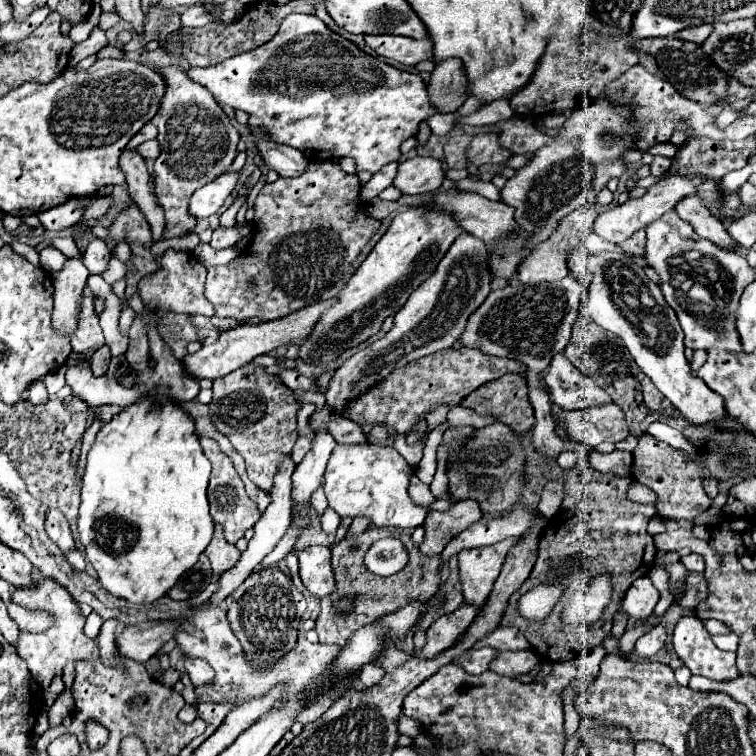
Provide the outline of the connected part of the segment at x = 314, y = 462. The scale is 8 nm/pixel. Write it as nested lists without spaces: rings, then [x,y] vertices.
[[[316,430],[316,440],[292,474],[292,506],[310,506],[312,494],[322,486],[326,462],[336,440],[326,430]]]

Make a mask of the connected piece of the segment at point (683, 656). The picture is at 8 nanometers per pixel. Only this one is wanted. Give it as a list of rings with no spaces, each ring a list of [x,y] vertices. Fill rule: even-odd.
[[[682,616],[678,620],[674,628],[674,650],[692,674],[714,680],[732,680],[738,676],[736,654],[720,650],[698,616]]]

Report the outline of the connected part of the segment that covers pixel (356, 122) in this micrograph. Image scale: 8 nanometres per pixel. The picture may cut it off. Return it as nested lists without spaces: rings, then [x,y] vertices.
[[[290,14],[288,18],[284,18],[284,22],[280,24],[280,30],[276,32],[276,36],[266,42],[264,46],[258,46],[256,50],[252,52],[246,52],[246,54],[238,54],[236,58],[228,58],[228,62],[220,62],[216,66],[208,66],[208,68],[190,68],[186,70],[188,78],[192,78],[194,82],[202,84],[204,88],[210,90],[210,94],[216,98],[218,104],[226,104],[230,108],[238,108],[238,110],[244,110],[250,114],[250,126],[256,126],[256,128],[262,128],[270,134],[270,140],[278,142],[278,144],[288,144],[296,150],[300,150],[308,160],[332,160],[332,158],[352,158],[356,162],[356,172],[378,172],[382,166],[390,164],[390,162],[396,162],[400,160],[402,152],[400,152],[400,144],[406,140],[406,138],[412,138],[416,136],[418,132],[418,124],[424,120],[424,118],[430,118],[434,114],[438,114],[438,108],[430,102],[430,94],[428,94],[428,84],[418,76],[418,74],[410,74],[410,72],[404,72],[404,70],[398,70],[386,62],[382,62],[380,58],[372,56],[372,54],[366,54],[364,50],[360,50],[354,42],[342,38],[340,34],[332,32],[320,18],[316,16],[308,16],[308,14]]]

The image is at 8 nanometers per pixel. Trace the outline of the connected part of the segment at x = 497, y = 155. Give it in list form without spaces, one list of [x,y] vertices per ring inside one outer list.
[[[494,132],[476,134],[468,146],[468,162],[474,166],[480,164],[502,164],[508,162],[512,152],[500,144],[500,136]]]

